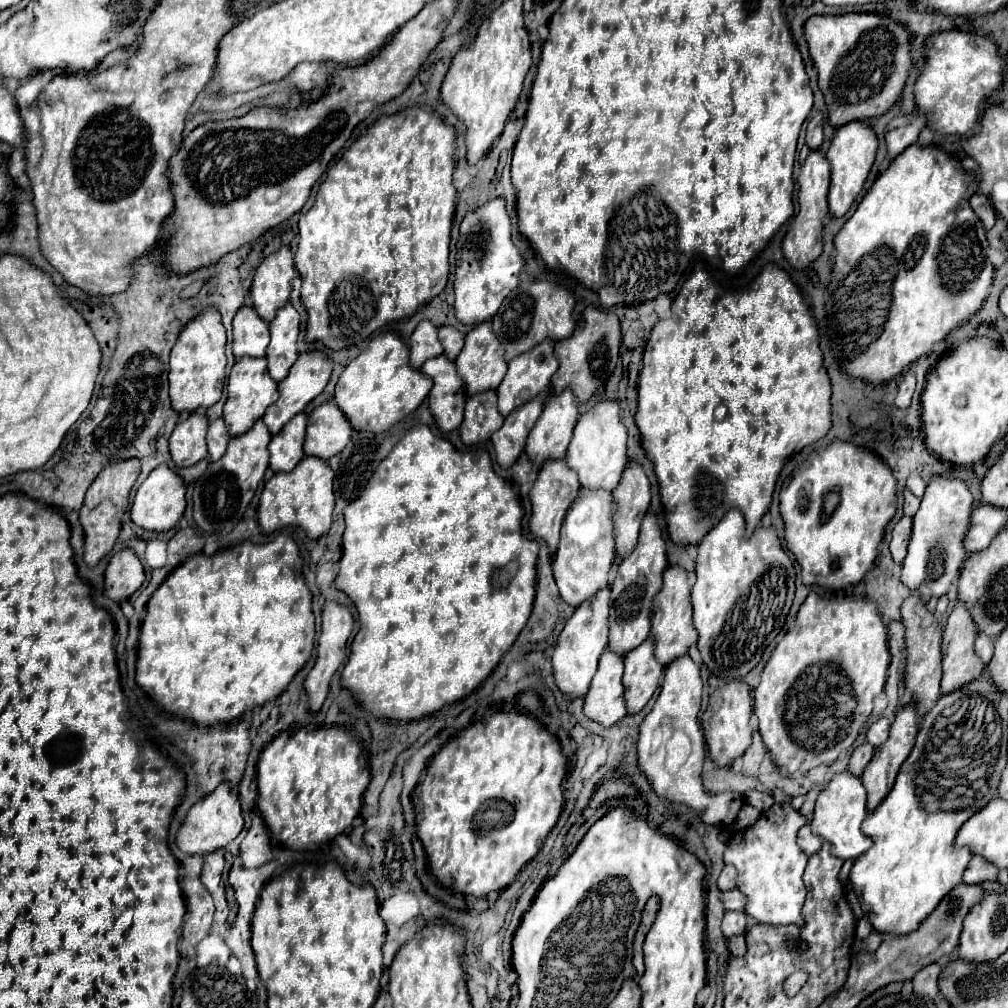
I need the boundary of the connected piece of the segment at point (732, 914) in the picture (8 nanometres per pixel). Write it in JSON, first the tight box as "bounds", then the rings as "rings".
{"bounds":[722,911,746,937],"rings":[[[726,911],[724,919],[722,919],[722,933],[726,937],[732,937],[736,933],[744,933],[746,929],[746,913],[738,913],[738,911]]]}

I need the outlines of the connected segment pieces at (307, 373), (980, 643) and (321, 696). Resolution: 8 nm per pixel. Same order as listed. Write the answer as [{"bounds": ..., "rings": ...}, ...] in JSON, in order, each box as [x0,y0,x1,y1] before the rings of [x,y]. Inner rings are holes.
[{"bounds":[262,351,332,435],"rings":[[[312,351],[312,353],[302,353],[302,355],[298,355],[298,359],[296,359],[296,363],[292,365],[292,371],[288,373],[288,377],[278,383],[280,399],[278,399],[274,405],[270,405],[270,407],[266,409],[266,413],[264,413],[264,417],[262,417],[262,421],[266,423],[266,427],[270,429],[272,435],[276,435],[294,415],[302,413],[304,407],[306,407],[314,397],[318,397],[318,395],[324,391],[324,387],[326,387],[326,383],[328,383],[328,379],[330,379],[330,373],[332,373],[332,361],[330,361],[328,357],[324,357],[320,351]]]},{"bounds":[974,635,994,665],"rings":[[[978,635],[974,649],[976,649],[976,655],[982,659],[982,663],[986,665],[986,663],[990,661],[992,653],[994,653],[994,637],[988,637],[988,635]]]},{"bounds":[304,603,354,713],"rings":[[[326,603],[324,605],[324,611],[322,611],[322,633],[320,633],[320,639],[318,639],[318,657],[316,657],[314,667],[310,669],[310,673],[304,679],[304,689],[308,693],[308,711],[310,713],[318,713],[320,711],[320,707],[322,707],[326,695],[328,695],[330,679],[336,673],[336,669],[344,663],[344,659],[346,659],[346,641],[348,641],[348,637],[352,633],[352,627],[354,627],[354,617],[348,611],[348,607],[342,607],[338,603]]]}]

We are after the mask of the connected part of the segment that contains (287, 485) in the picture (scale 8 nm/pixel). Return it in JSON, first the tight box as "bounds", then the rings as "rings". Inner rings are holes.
{"bounds":[258,457,334,539],"rings":[[[304,457],[294,471],[290,473],[276,473],[264,487],[260,495],[260,505],[258,505],[258,523],[262,533],[270,535],[280,527],[288,525],[298,525],[306,531],[308,539],[320,539],[330,531],[332,525],[332,511],[334,511],[334,471],[328,467],[324,459],[318,457]]]}

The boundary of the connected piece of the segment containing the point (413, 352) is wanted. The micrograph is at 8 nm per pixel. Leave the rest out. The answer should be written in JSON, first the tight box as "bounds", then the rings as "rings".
{"bounds":[410,321,444,369],"rings":[[[422,321],[410,337],[410,365],[420,369],[424,361],[434,359],[436,355],[444,353],[438,341],[438,327],[430,321]]]}

